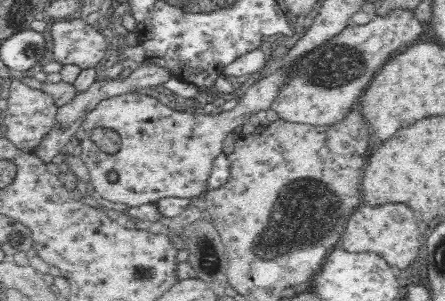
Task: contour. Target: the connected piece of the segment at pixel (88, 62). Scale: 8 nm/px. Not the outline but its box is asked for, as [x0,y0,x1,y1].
[51,16,107,69]

